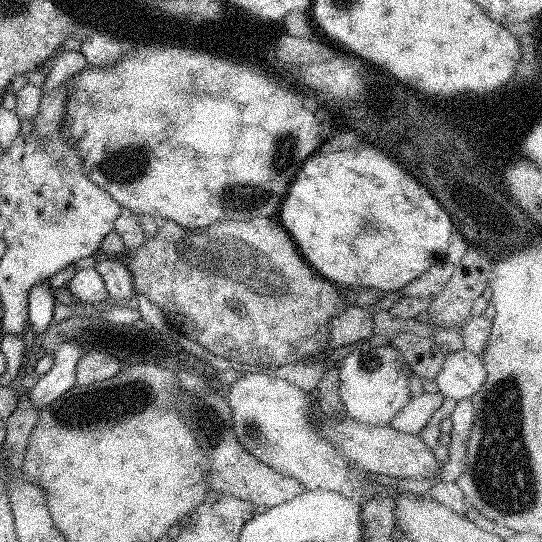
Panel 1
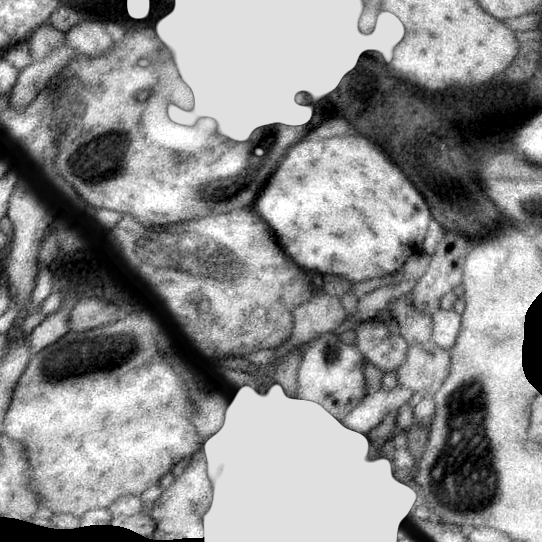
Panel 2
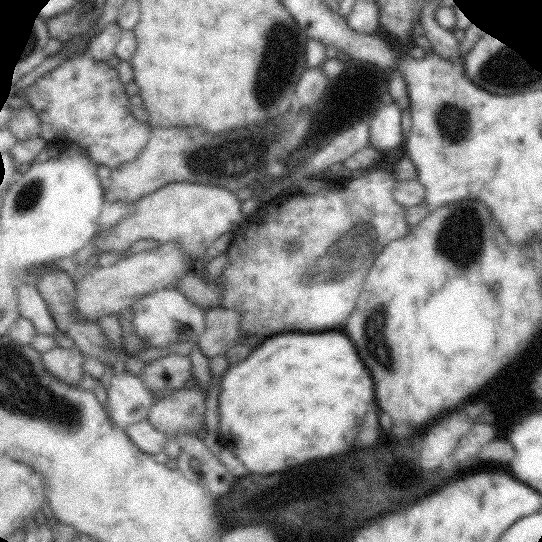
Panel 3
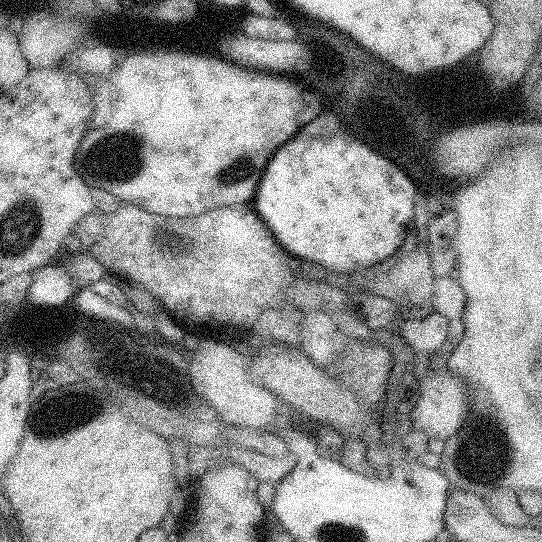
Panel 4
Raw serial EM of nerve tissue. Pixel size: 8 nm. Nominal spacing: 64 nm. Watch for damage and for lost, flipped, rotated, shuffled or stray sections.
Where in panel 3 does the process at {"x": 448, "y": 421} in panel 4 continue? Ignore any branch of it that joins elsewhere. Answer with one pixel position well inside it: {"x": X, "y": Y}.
{"x": 66, "y": 365}

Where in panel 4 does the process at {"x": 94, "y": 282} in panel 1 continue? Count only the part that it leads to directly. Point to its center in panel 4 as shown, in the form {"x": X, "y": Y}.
{"x": 51, "y": 287}

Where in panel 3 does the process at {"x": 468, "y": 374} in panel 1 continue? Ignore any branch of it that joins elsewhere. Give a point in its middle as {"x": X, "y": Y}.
{"x": 128, "y": 400}

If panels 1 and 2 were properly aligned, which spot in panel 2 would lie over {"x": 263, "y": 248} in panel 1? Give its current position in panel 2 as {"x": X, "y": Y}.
{"x": 236, "y": 241}

